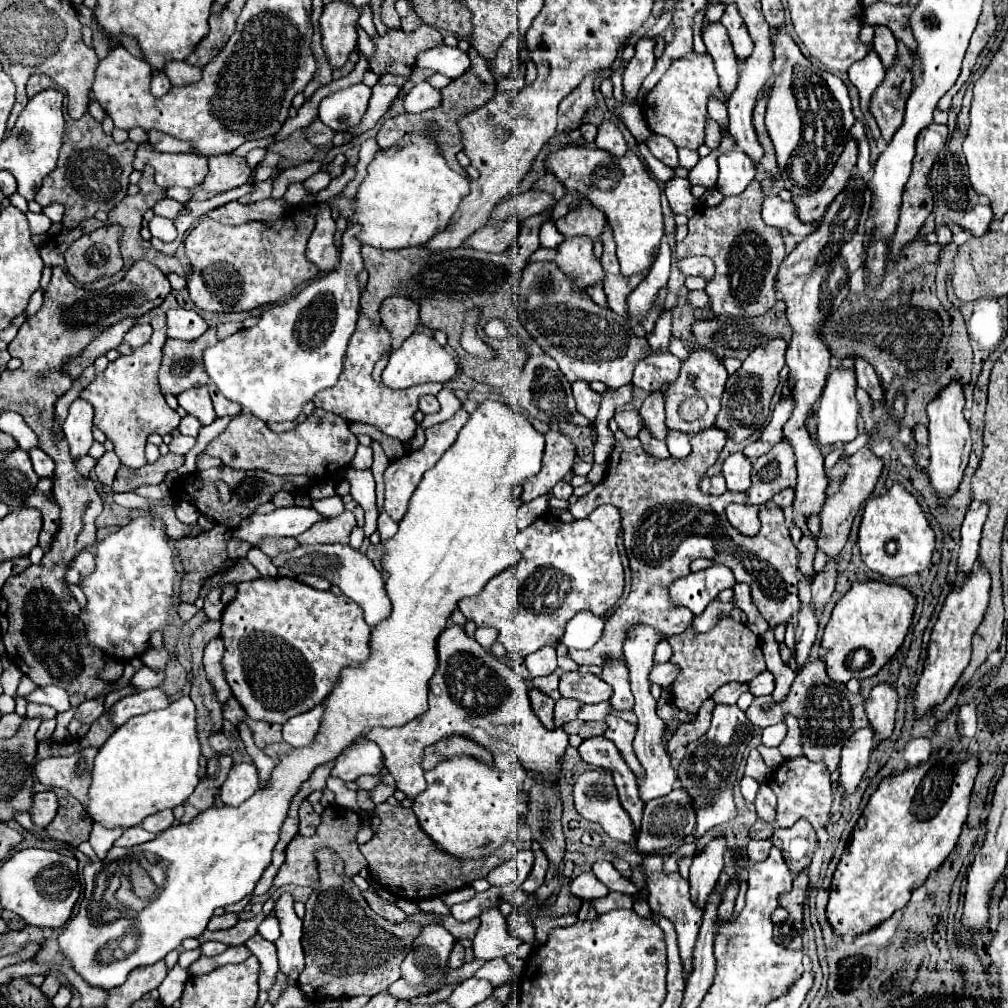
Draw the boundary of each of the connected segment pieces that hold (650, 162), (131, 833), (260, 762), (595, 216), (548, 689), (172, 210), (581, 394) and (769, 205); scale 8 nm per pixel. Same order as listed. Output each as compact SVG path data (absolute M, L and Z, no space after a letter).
M639 143L637 147L639 147L639 155L645 159L647 167L651 169L651 173L653 173L659 181L669 181L669 179L673 179L673 177L675 177L673 169L671 169L671 167L667 167L665 163L661 163L659 159L655 159L655 157L649 153L649 149L647 149L647 145L645 145L645 143Z
M131 827L131 829L123 829L123 835L115 841L115 845L121 845L121 847L131 847L131 845L139 845L139 843L145 843L149 839L153 839L155 835L145 831L143 827Z
M245 723L239 725L239 733L241 733L241 739L243 739L243 743L245 743L247 753L251 755L255 767L259 769L259 781L261 781L261 785L265 785L265 783L269 781L269 777L271 777L273 767L275 767L275 759L267 757L267 755L253 743L253 735L249 733L249 727L247 727Z
M581 199L581 209L569 211L555 225L565 239L585 235L591 241L597 241L605 227L605 215L599 209L595 209L593 205L589 205L585 199Z
M555 671L555 673L551 673L551 675L531 679L531 687L539 689L541 693L545 693L545 695L549 695L551 699L555 699L555 701L557 701L557 699L561 697L561 695L559 695L559 691L557 691L557 681L559 681L559 673Z
M161 199L157 205L155 205L155 215L161 215L161 217L167 217L167 219L175 219L181 211L185 209L185 205L173 201L173 199Z
M579 381L577 385L573 385L571 391L573 391L575 403L577 403L577 411L591 421L591 423L589 423L589 427L591 427L591 439L593 439L593 443L595 443L595 441L597 441L595 417L597 417L599 405L601 405L601 395L595 393L595 391L591 391L585 381Z
M765 197L761 207L761 217L767 225L773 225L777 229L787 229L791 235L807 237L817 223L801 223L797 219L797 211L793 209L793 203L785 203L779 197Z

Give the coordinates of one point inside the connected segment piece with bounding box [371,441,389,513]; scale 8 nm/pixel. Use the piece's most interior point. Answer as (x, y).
(380, 462)

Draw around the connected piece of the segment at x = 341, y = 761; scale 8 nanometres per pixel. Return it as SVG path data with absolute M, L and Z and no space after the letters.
M361 737L357 743L349 745L335 759L331 775L343 781L355 781L361 775L379 775L381 769L383 769L381 749L373 741Z

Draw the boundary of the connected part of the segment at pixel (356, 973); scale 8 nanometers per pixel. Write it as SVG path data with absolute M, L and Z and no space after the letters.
M323 847L315 853L315 859L317 859L317 871L319 871L319 887L313 889L313 893L309 895L309 901L305 903L307 913L303 917L303 939L301 939L303 953L305 953L305 969L297 979L299 989L313 1003L325 1001L327 997L331 997L331 999L347 999L347 997L355 997L355 995L373 997L379 991L387 989L391 983L395 983L401 977L399 965L405 959L405 953L409 953L409 947L413 947L413 939L417 937L421 927L425 927L429 923L445 925L445 929L449 929L449 933L453 933L455 939L463 939L463 937L473 939L479 929L479 919L461 923L451 915L443 917L443 915L431 915L431 913L411 915L403 923L389 923L389 921L381 919L367 905L367 901L363 899L357 885L345 875L345 869L343 869L345 863L341 861L341 857L337 857L335 851Z

